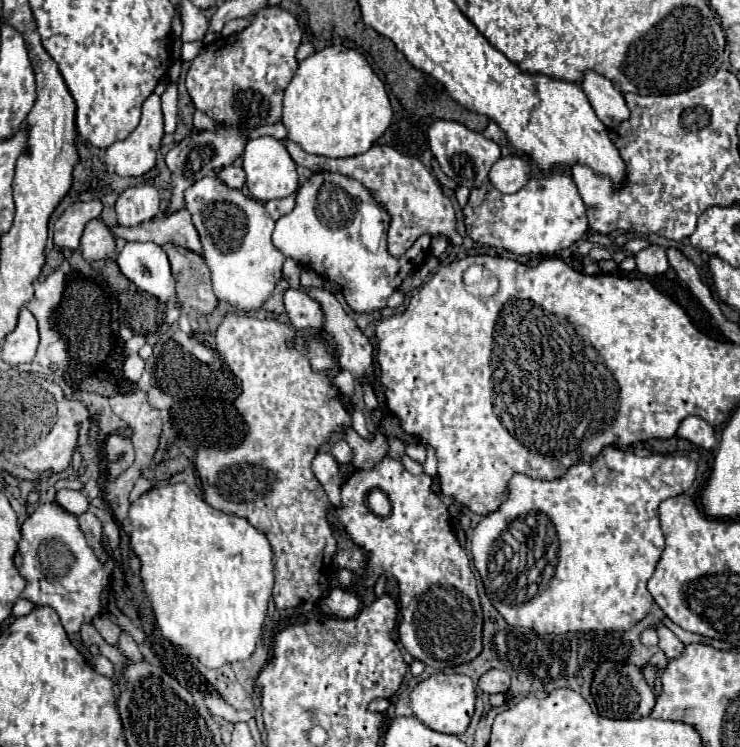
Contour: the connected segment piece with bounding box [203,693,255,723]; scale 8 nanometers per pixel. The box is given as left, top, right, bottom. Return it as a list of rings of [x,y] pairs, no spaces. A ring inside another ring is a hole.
[[[205,693],[203,694],[203,699],[206,706],[209,708],[213,715],[225,718],[229,722],[247,722],[250,719],[255,718],[255,713],[251,713],[245,710],[236,711],[231,706],[227,705],[220,697]]]

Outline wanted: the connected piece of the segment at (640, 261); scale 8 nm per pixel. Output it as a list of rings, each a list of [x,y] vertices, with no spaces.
[[[651,244],[645,250],[641,250],[639,254],[635,254],[635,260],[637,260],[637,270],[643,274],[649,274],[649,276],[663,274],[671,268],[667,254],[665,254],[665,248],[655,246],[655,244]]]

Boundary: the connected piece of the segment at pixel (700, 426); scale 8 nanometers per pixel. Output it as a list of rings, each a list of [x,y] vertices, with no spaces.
[[[689,416],[681,422],[677,434],[701,448],[707,448],[707,450],[713,450],[717,448],[717,440],[715,440],[715,432],[713,428],[703,420],[703,418],[697,418],[697,416]]]

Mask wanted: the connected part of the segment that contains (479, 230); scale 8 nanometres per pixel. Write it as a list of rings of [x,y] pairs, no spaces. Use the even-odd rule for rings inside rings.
[[[561,170],[549,172],[547,176],[531,178],[519,192],[515,194],[501,194],[495,190],[489,182],[485,182],[481,188],[471,190],[469,202],[463,208],[465,212],[465,226],[467,234],[481,244],[489,244],[493,248],[509,250],[515,254],[555,254],[563,248],[569,248],[573,242],[577,242],[589,228],[587,224],[587,214],[585,214],[585,204],[577,192],[577,186],[573,178]]]

